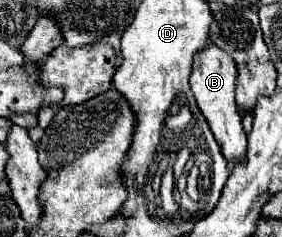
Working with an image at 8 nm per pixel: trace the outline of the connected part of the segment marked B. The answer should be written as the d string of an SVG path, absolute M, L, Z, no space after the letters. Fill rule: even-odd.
M207 45L201 51L197 51L191 73L191 91L223 155L227 157L227 161L233 163L245 157L245 145L247 145L247 135L241 127L241 115L235 105L235 83L237 83L237 65L223 49L219 49L217 45Z

